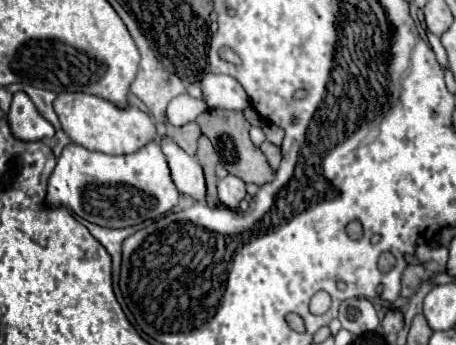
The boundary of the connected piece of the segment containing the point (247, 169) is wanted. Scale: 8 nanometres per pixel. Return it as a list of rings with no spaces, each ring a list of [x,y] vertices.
[[[220,109],[206,111],[204,115],[200,115],[196,119],[196,123],[208,139],[216,139],[216,149],[220,151],[228,173],[240,177],[244,183],[254,183],[254,185],[264,185],[274,179],[274,171],[272,171],[266,155],[248,137],[250,123],[246,121],[242,111],[220,111]]]

